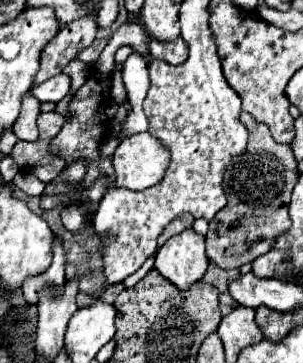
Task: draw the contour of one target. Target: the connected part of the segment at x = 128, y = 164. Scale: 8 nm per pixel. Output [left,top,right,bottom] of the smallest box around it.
[113,132,169,190]

